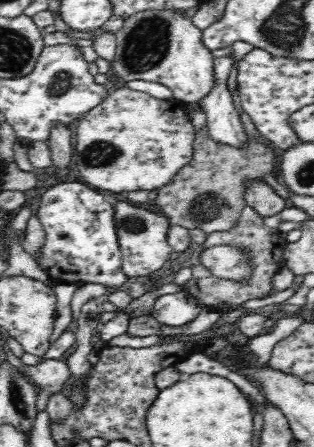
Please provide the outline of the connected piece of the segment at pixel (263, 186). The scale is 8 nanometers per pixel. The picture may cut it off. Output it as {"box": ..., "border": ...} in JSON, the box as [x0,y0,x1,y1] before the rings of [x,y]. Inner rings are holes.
{"box":[244,179,287,217],"border":[[[263,179],[251,180],[245,184],[244,200],[263,217],[275,216],[287,208],[285,199],[277,195]]]}

